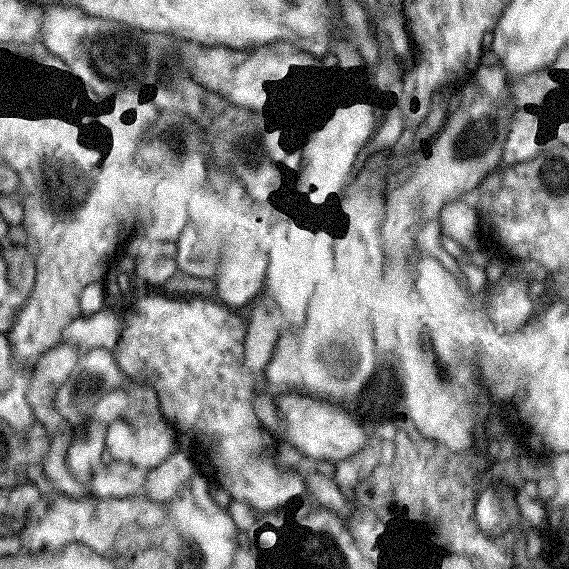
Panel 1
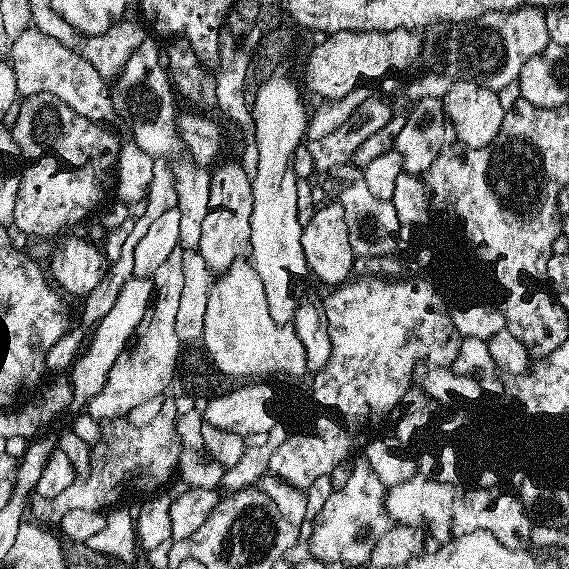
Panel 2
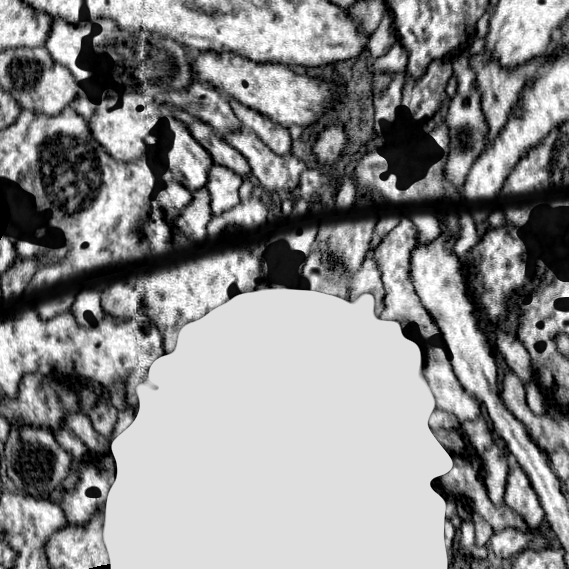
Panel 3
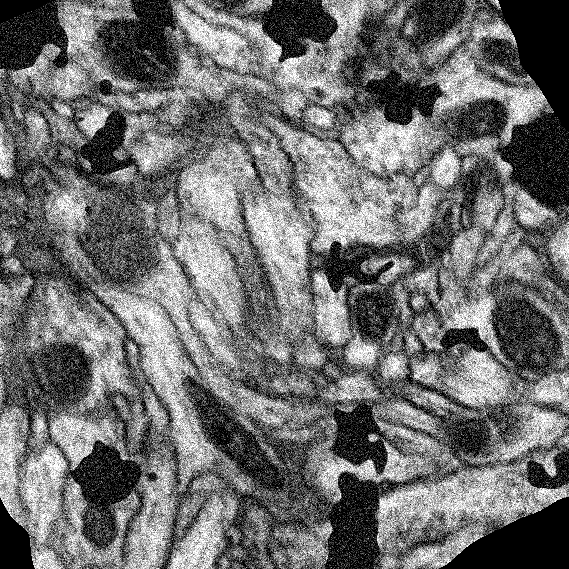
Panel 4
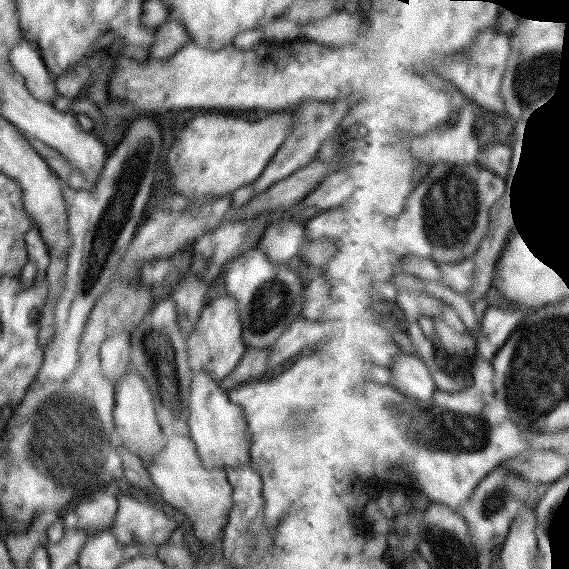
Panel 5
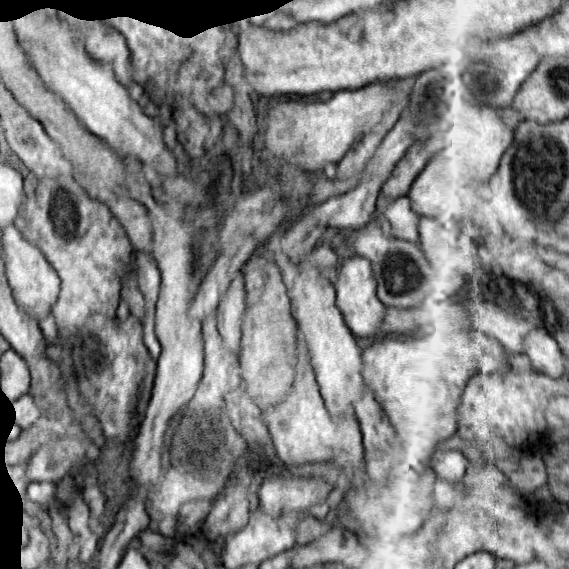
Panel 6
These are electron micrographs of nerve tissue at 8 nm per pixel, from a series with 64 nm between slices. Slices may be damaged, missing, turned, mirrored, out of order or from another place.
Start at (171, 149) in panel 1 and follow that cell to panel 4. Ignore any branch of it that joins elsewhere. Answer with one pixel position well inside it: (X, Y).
(426, 368)

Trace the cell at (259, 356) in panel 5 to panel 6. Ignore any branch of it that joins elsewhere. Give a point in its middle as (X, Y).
(397, 321)

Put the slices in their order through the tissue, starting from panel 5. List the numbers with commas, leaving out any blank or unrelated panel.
5, 4, 6, 3, 2, 1

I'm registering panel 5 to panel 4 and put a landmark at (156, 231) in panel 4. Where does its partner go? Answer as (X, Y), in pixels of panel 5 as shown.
(108, 438)

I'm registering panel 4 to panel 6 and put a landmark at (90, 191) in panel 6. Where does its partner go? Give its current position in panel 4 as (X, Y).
(131, 528)

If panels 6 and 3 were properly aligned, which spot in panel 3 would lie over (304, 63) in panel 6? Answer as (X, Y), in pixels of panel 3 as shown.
(315, 34)

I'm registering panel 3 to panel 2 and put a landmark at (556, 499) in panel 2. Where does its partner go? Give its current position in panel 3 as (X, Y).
(21, 457)

